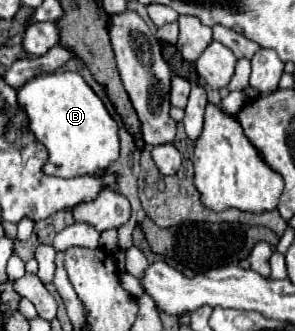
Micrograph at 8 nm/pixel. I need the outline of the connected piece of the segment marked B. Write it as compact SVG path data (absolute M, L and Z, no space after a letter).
M40 73L18 89L16 99L18 105L26 111L28 131L48 151L48 159L42 167L46 175L66 179L78 175L92 175L104 171L118 159L118 123L110 117L104 103L78 73Z

